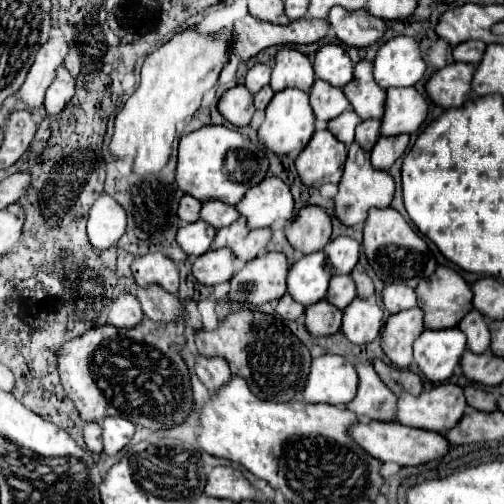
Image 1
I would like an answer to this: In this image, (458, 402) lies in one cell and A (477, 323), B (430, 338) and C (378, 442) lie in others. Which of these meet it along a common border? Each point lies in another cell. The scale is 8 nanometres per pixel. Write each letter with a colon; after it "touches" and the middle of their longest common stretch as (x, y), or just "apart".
A: apart
B: touches (437, 384)
C: touches (419, 427)

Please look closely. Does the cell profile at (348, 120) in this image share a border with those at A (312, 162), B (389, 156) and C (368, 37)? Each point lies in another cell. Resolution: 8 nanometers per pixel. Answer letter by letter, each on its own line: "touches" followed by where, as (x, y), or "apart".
A: touches (337, 138)
B: apart
C: apart

